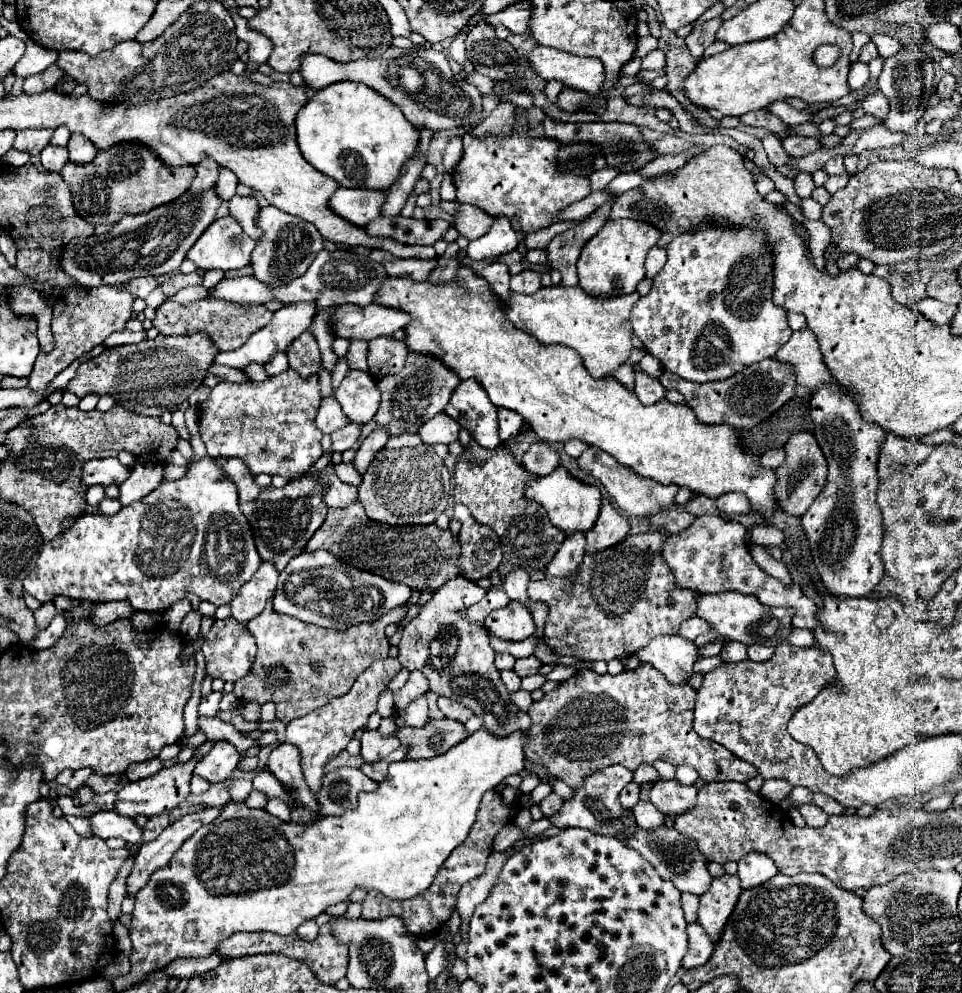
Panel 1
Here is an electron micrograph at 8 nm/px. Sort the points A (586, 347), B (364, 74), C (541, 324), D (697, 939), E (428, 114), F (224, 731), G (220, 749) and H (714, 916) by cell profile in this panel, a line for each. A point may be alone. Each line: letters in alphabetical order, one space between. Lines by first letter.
A C
B E
D
F
G
H

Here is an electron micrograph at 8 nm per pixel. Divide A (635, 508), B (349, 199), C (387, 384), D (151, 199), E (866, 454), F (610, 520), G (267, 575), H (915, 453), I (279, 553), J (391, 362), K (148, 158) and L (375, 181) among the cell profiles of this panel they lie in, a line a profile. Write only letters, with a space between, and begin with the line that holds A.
A
B
C
D K
E
F
G
H
I
J
L

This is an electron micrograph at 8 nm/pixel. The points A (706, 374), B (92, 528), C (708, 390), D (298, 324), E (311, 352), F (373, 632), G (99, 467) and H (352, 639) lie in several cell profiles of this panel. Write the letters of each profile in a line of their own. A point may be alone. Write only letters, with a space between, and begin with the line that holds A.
A
B
C
D
E
F H
G

